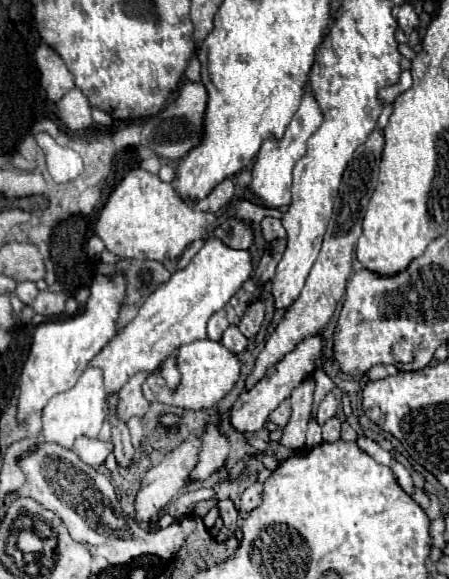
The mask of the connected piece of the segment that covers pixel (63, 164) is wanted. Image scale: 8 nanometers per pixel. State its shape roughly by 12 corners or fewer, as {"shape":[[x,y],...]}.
{"shape":[[47,132],[35,136],[55,182],[83,174],[73,148],[59,146]]}

